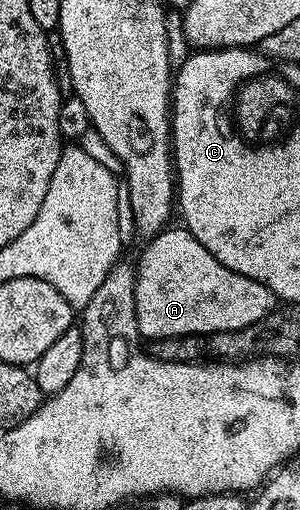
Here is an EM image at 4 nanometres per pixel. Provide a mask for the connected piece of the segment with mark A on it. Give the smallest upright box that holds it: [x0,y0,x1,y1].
[134,228,278,339]

